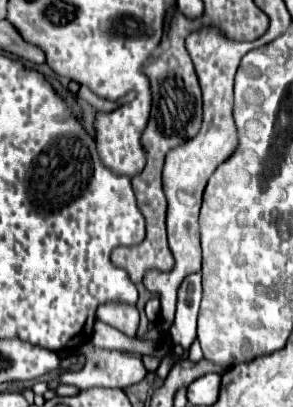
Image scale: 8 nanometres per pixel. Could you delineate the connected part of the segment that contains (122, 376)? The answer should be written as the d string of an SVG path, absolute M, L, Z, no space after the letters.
M91 343L80 348L85 357L83 370L79 372L61 372L57 376L59 384L71 384L79 390L89 390L95 386L101 388L127 388L141 382L147 376L147 370L141 358L131 358L123 352L99 350Z

